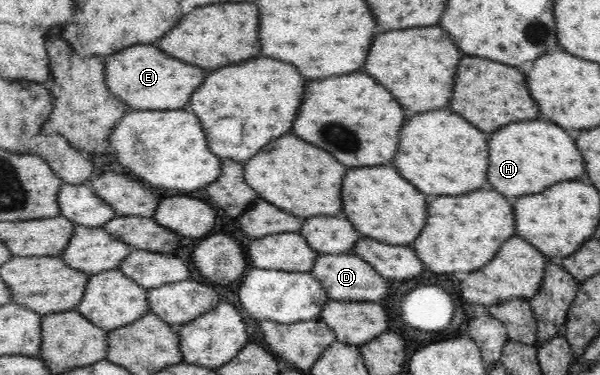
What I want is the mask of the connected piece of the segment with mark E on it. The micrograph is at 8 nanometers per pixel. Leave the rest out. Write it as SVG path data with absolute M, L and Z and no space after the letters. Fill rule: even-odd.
M132 45L128 49L120 49L106 59L106 86L118 99L126 102L136 110L170 110L186 109L196 87L202 85L204 77L210 73L196 65L188 65L174 57L164 55L156 47L148 45Z

